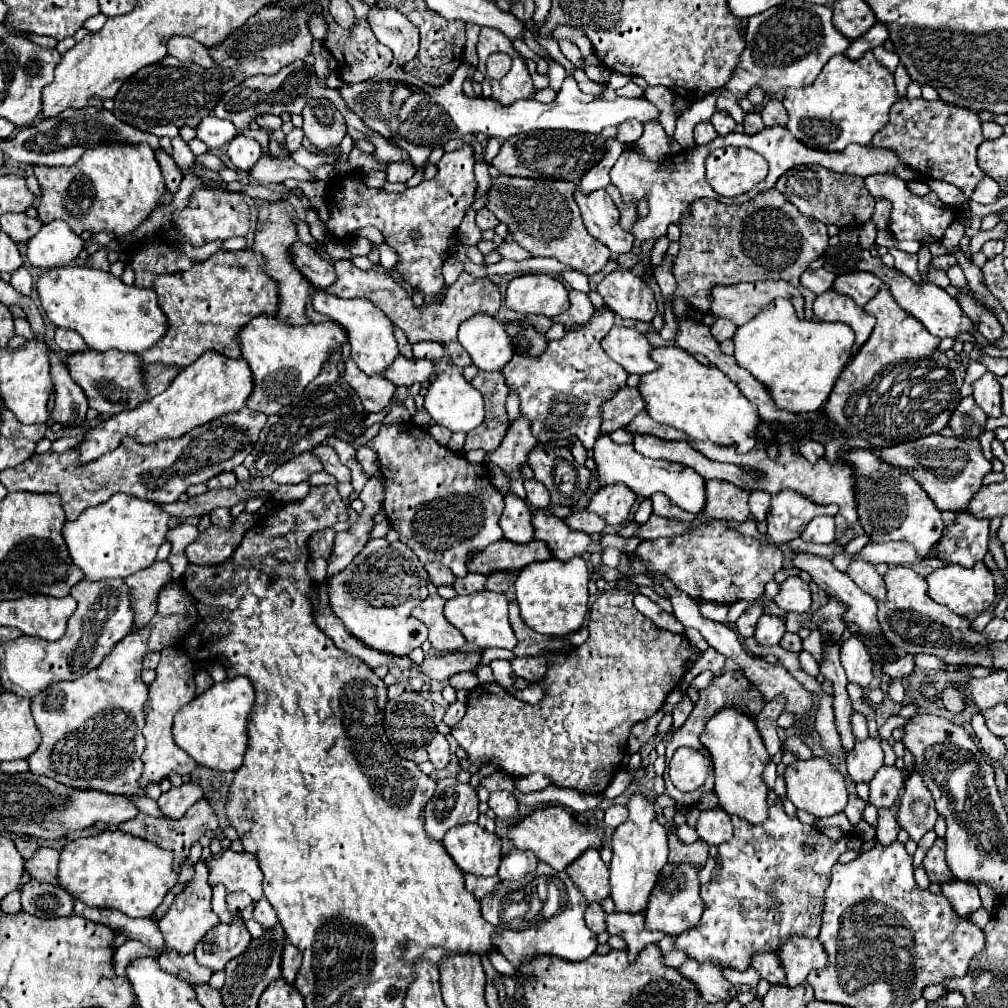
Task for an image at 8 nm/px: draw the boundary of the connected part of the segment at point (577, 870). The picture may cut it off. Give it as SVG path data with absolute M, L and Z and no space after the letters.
M590 847L580 855L580 859L572 861L566 867L568 877L572 883L578 887L578 891L586 897L588 903L600 903L610 895L610 885L608 885L608 867L600 859L598 849Z

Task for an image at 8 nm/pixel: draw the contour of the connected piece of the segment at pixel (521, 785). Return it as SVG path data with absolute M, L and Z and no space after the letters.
M532 773L532 775L526 775L526 777L516 777L516 779L514 779L514 787L516 787L520 793L542 791L542 789L546 789L548 785L552 785L552 781L550 781L546 775L540 775L540 773Z

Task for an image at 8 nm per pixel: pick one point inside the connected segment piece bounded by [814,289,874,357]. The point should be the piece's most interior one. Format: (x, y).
(829, 306)

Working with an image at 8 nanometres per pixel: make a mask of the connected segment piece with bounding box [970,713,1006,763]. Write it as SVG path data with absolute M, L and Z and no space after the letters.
M974 713L972 719L970 719L970 725L972 725L972 729L974 729L974 735L978 737L978 743L980 743L980 749L984 751L984 755L986 755L992 763L1002 761L1004 755L1006 755L1006 745L1004 745L1004 741L1002 741L998 735L994 735L994 733L986 727L984 717L982 717L980 713Z

